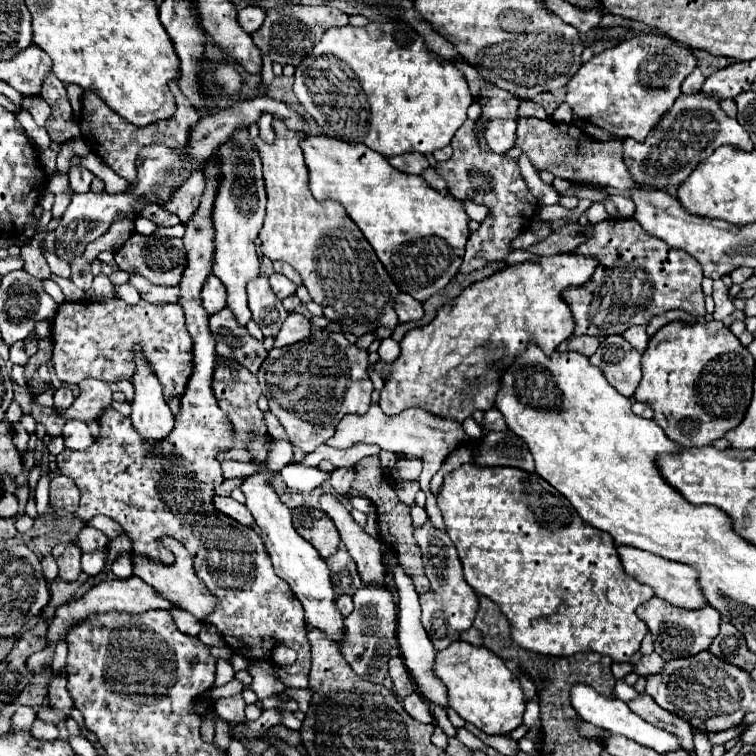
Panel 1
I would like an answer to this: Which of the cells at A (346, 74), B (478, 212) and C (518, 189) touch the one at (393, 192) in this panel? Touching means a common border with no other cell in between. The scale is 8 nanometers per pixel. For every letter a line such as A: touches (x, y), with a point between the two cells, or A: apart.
A: touches (356, 144)
B: touches (466, 211)
C: touches (464, 252)

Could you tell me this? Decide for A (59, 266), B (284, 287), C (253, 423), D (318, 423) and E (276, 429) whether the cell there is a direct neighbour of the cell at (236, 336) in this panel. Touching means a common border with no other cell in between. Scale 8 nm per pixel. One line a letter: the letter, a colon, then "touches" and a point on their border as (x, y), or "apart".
A: apart
B: apart
C: touches (238, 363)
D: touches (261, 362)
E: apart

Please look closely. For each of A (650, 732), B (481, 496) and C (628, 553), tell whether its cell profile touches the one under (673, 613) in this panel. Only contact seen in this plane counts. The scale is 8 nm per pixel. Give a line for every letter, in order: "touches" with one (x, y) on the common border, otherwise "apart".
A: apart
B: touches (639, 617)
C: touches (678, 607)

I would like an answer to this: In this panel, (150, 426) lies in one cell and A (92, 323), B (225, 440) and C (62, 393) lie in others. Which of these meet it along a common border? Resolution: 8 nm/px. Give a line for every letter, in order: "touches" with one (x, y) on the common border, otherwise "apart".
A: touches (149, 369)
B: touches (145, 440)
C: apart

